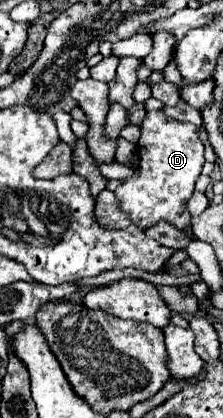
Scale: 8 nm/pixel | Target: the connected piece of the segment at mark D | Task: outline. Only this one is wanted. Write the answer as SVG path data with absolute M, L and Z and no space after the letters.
M146 111L140 125L138 167L136 177L124 179L116 189L120 209L130 213L138 229L148 229L160 221L168 221L178 229L190 225L186 201L194 193L194 183L204 165L204 143L198 137L198 127L166 117L162 111Z

